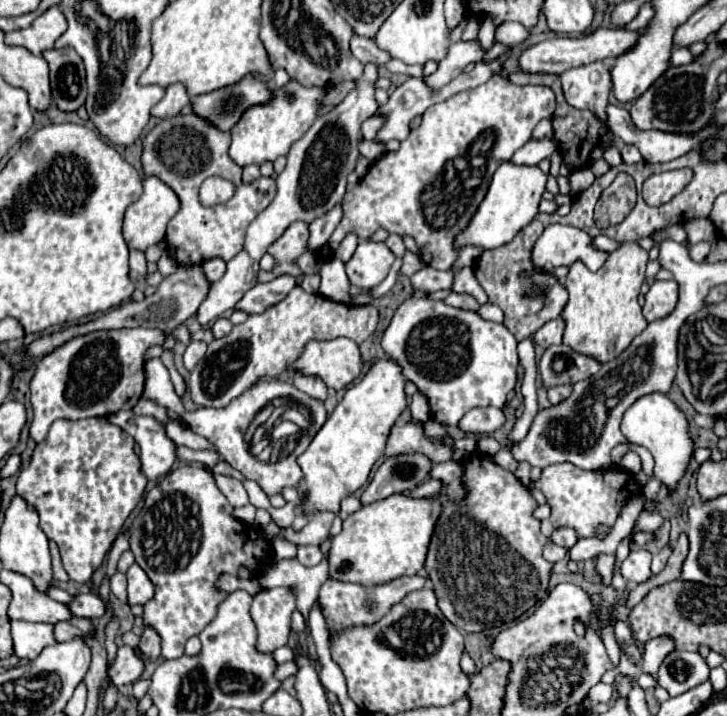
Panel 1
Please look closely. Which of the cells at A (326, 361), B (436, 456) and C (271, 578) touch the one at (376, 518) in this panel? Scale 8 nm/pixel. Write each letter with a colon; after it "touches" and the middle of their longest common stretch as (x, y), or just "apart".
A: apart
B: apart
C: touches (328, 566)

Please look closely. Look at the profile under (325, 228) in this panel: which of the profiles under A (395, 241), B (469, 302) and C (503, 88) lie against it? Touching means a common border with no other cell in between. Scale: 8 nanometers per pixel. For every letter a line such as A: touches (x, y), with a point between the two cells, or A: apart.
A: apart
B: apart
C: touches (333, 231)

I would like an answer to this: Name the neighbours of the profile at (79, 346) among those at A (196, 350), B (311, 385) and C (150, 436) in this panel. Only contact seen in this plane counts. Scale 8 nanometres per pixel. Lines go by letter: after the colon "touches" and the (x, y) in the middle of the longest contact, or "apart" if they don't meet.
A: apart
B: apart
C: touches (119, 411)

